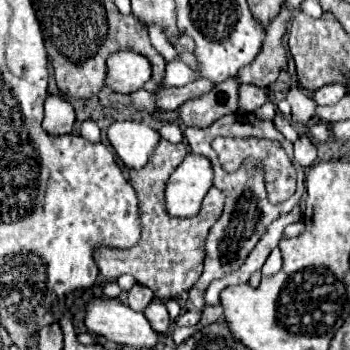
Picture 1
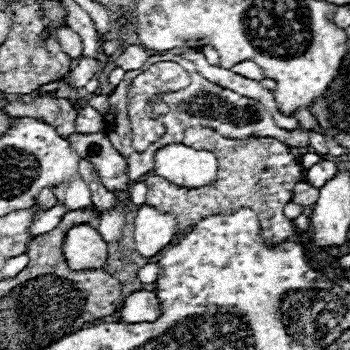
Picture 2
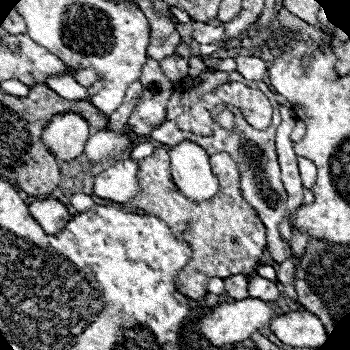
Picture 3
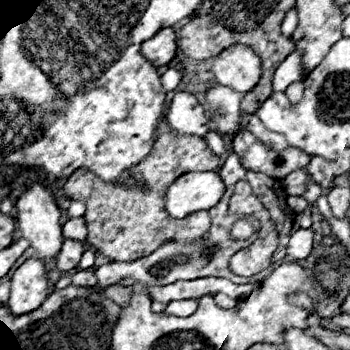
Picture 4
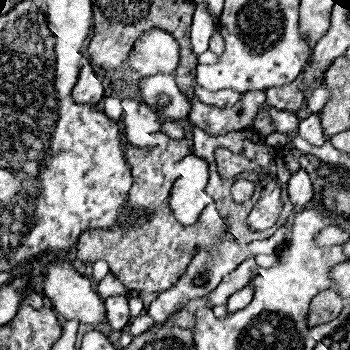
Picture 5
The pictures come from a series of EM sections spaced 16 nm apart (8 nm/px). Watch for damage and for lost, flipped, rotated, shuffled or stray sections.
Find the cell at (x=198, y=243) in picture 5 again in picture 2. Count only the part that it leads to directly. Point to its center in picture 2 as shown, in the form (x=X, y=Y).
(x=261, y=174)

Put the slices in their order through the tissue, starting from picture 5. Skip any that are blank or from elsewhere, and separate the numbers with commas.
5, 4, 3, 2, 1

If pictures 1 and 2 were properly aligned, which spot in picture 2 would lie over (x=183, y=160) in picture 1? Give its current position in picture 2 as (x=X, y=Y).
(x=162, y=176)

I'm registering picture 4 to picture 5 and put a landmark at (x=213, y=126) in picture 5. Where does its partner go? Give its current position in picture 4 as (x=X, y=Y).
(x=249, y=160)

